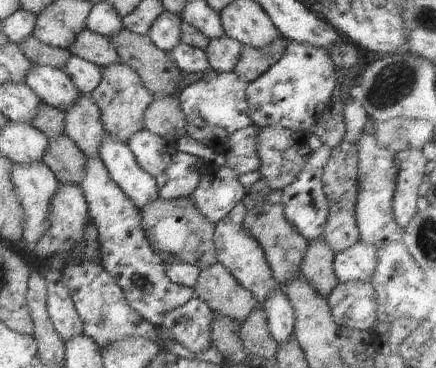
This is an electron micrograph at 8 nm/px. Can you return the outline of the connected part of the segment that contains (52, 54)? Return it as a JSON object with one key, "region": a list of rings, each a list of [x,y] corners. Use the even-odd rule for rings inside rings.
{"region":[[[34,35],[26,38],[24,42],[19,44],[19,47],[24,56],[38,66],[51,66],[61,69],[66,66],[68,58],[72,58],[69,49],[56,48],[44,44],[44,42],[40,42],[40,39]]]}

